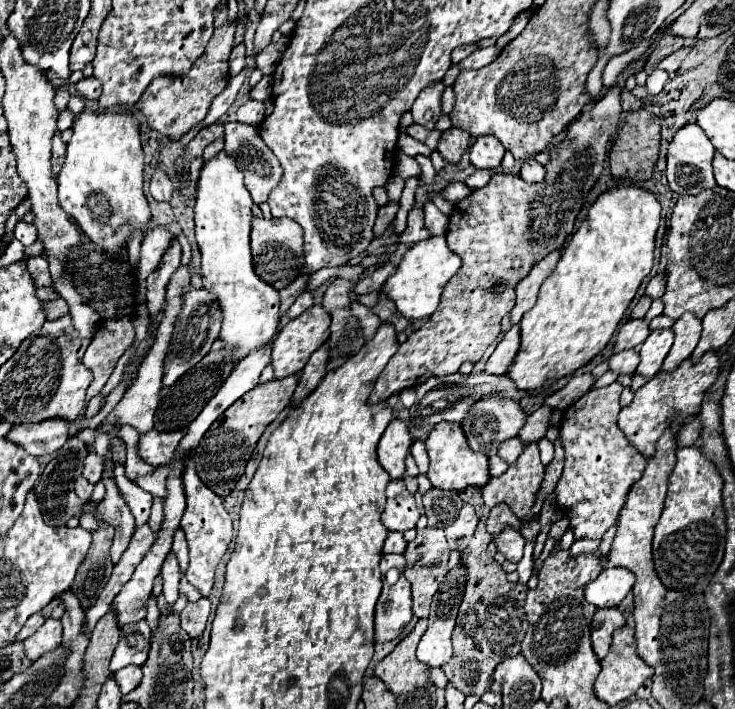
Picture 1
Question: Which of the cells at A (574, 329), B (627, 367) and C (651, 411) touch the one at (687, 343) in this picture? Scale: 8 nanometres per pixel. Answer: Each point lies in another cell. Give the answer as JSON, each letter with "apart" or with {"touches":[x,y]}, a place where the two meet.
{"A":"apart","B":"apart","C":{"touches":[677,366]}}

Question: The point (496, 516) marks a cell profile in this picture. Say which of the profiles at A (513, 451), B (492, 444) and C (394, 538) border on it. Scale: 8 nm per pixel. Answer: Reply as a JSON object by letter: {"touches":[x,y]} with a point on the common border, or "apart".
{"A":"apart","B":"apart","C":"apart"}

